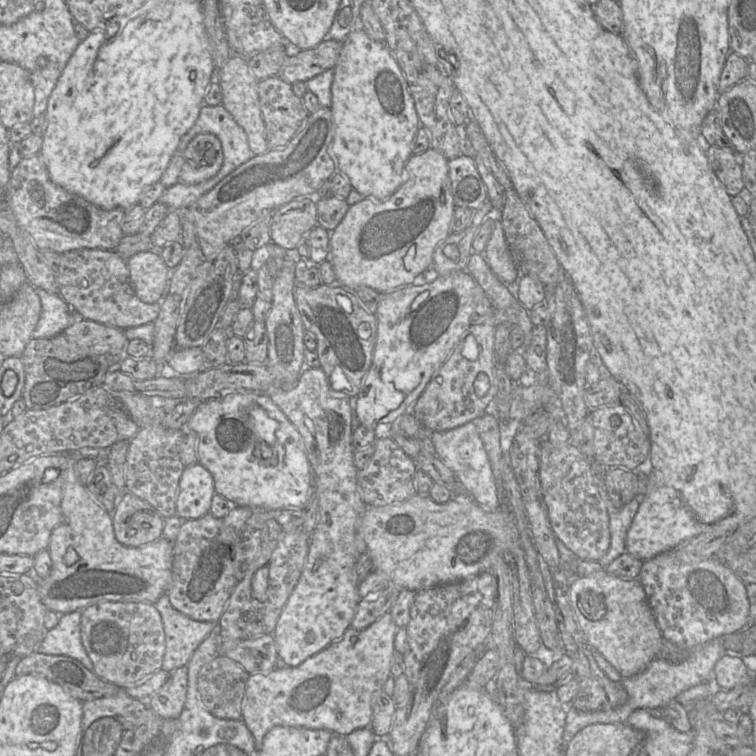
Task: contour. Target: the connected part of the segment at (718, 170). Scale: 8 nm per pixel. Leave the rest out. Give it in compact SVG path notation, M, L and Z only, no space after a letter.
M713 147L705 150L710 167L731 197L745 190L741 156L732 147Z

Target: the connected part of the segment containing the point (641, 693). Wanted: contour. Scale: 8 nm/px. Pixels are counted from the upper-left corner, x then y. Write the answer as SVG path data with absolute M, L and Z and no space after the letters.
M716 638L691 651L687 659L680 663L655 658L648 667L631 677L624 678L620 673L595 649L593 649L594 659L599 668L612 681L620 682L628 694L628 699L622 706L607 711L584 712L568 707L566 723L563 732L564 750L569 741L584 727L591 724L626 724L629 716L637 709L657 709L665 706L675 699L681 692L695 687L699 684L714 679L714 666L722 656L728 655L728 651L723 643L724 638Z

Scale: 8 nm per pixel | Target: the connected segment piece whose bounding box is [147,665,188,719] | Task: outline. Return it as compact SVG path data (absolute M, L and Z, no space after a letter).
M187 665L170 672L168 680L148 700L153 711L165 719L179 718L187 693Z

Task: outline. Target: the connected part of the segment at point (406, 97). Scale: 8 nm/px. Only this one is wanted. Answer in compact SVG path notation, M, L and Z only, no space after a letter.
M363 29L353 30L342 43L336 66L334 68L334 79L331 86L332 105L331 111L334 121L334 138L332 141L333 159L337 166L337 172L344 173L350 180L352 188L362 194L365 198L374 200L385 200L390 197L404 181L405 166L413 154L413 141L420 128L420 120L417 115L413 97L408 89L404 74L394 56L385 42L371 39Z

